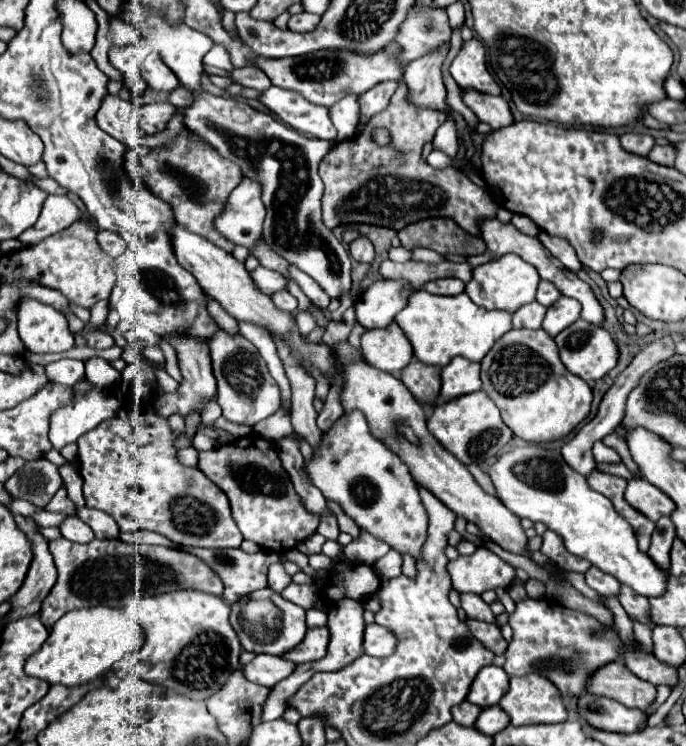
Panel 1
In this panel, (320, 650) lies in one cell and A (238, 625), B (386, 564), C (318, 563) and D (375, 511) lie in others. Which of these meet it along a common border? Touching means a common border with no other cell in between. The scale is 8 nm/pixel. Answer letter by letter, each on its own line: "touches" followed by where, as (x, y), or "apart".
A: touches (298, 644)
B: apart
C: apart
D: apart

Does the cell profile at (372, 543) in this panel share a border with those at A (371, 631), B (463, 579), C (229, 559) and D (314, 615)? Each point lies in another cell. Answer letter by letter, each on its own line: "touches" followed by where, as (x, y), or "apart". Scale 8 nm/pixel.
A: apart
B: apart
C: apart
D: apart

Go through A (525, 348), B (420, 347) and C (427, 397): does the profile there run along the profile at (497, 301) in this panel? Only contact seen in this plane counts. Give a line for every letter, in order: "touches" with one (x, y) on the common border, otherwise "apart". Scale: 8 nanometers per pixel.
A: apart
B: touches (484, 307)
C: apart

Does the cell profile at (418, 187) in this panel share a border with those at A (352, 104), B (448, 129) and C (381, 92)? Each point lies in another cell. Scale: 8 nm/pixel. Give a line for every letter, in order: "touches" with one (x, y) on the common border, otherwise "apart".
A: touches (346, 139)
B: touches (439, 127)
C: touches (385, 107)

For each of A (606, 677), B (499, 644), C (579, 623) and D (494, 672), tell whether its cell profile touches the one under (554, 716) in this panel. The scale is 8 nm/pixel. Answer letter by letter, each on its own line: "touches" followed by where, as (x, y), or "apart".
A: apart
B: apart
C: touches (546, 679)
D: touches (506, 692)

